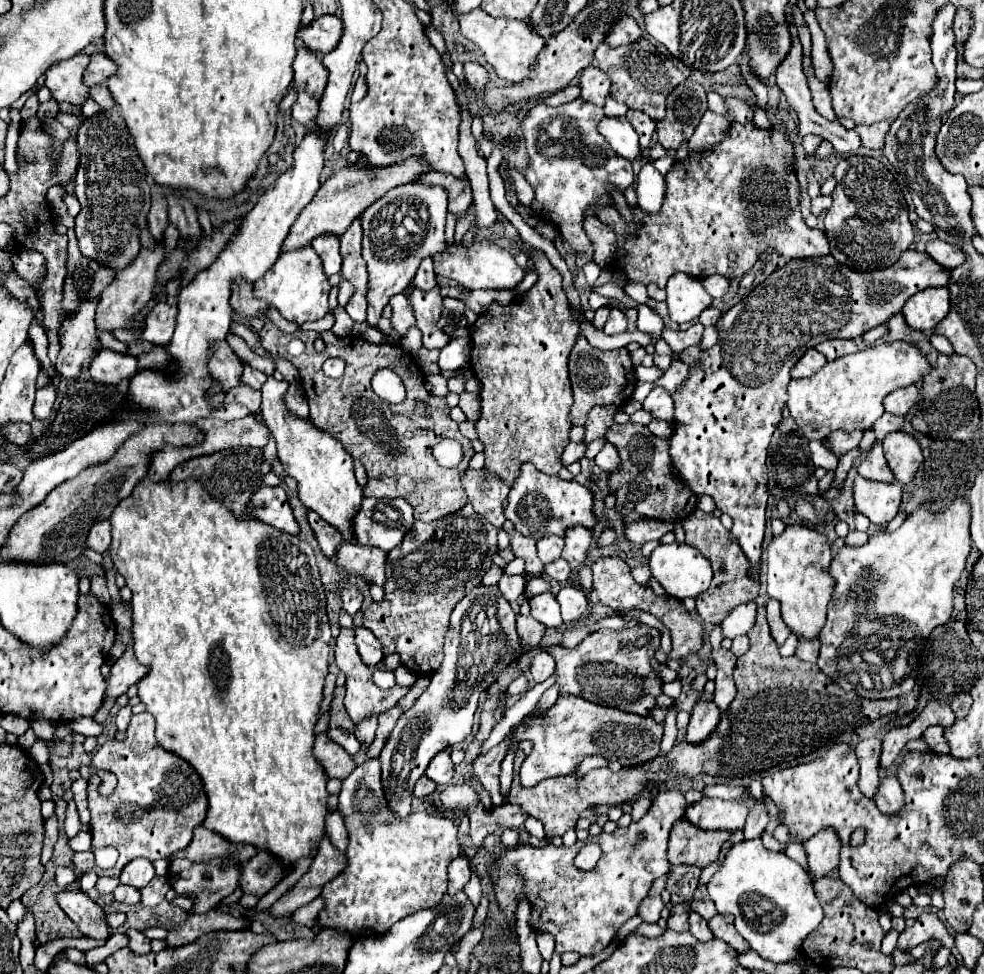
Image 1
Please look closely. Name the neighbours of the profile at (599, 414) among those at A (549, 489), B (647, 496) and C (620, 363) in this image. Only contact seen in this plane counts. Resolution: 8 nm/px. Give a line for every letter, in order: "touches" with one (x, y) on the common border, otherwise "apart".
A: apart
B: touches (609, 428)
C: touches (600, 405)

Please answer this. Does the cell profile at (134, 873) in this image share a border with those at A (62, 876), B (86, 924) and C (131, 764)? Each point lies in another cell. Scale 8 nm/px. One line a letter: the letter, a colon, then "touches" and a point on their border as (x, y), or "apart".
A: apart
B: apart
C: touches (132, 860)

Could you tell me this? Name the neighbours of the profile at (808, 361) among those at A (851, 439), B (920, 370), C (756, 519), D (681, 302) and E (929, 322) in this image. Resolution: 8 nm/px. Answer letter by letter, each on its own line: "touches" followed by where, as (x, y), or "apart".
A: apart
B: touches (808, 376)
C: touches (800, 358)
D: apart
E: apart

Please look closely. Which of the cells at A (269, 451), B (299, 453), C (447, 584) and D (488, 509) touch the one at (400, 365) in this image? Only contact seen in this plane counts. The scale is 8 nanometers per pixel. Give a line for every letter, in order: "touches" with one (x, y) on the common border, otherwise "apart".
A: apart
B: touches (338, 441)
C: touches (442, 516)
D: touches (464, 486)

